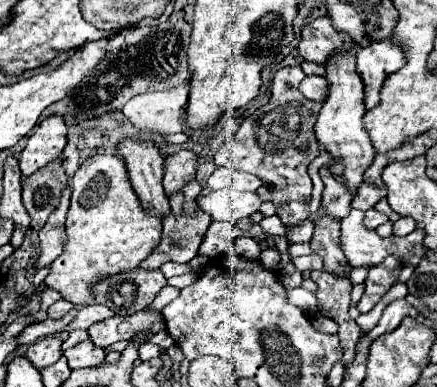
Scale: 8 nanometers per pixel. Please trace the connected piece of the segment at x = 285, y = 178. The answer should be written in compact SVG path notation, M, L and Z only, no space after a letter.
M286 66L274 74L272 98L268 104L258 108L252 116L244 118L234 136L230 136L222 148L216 152L214 162L218 166L230 166L234 170L252 172L262 180L262 186L256 190L258 196L266 202L274 202L276 214L284 224L298 224L308 216L306 206L310 202L312 180L308 176L308 164L320 154L320 144L314 136L314 122L318 118L320 104L310 102L298 92L298 84L304 78L300 66Z

